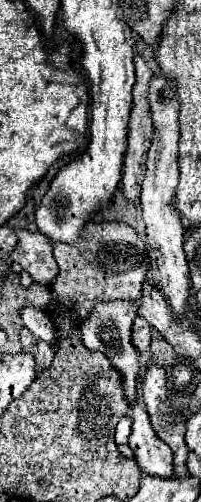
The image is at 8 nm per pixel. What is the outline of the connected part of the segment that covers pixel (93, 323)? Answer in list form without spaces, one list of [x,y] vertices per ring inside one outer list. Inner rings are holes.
[[[112,300],[112,302],[100,302],[92,308],[92,314],[80,322],[82,330],[82,340],[84,346],[90,350],[100,350],[104,352],[112,366],[122,372],[124,380],[124,390],[126,390],[126,400],[132,402],[136,396],[136,380],[140,372],[140,362],[138,362],[138,352],[132,346],[130,334],[132,334],[132,322],[138,316],[138,302],[128,302],[128,300]]]

